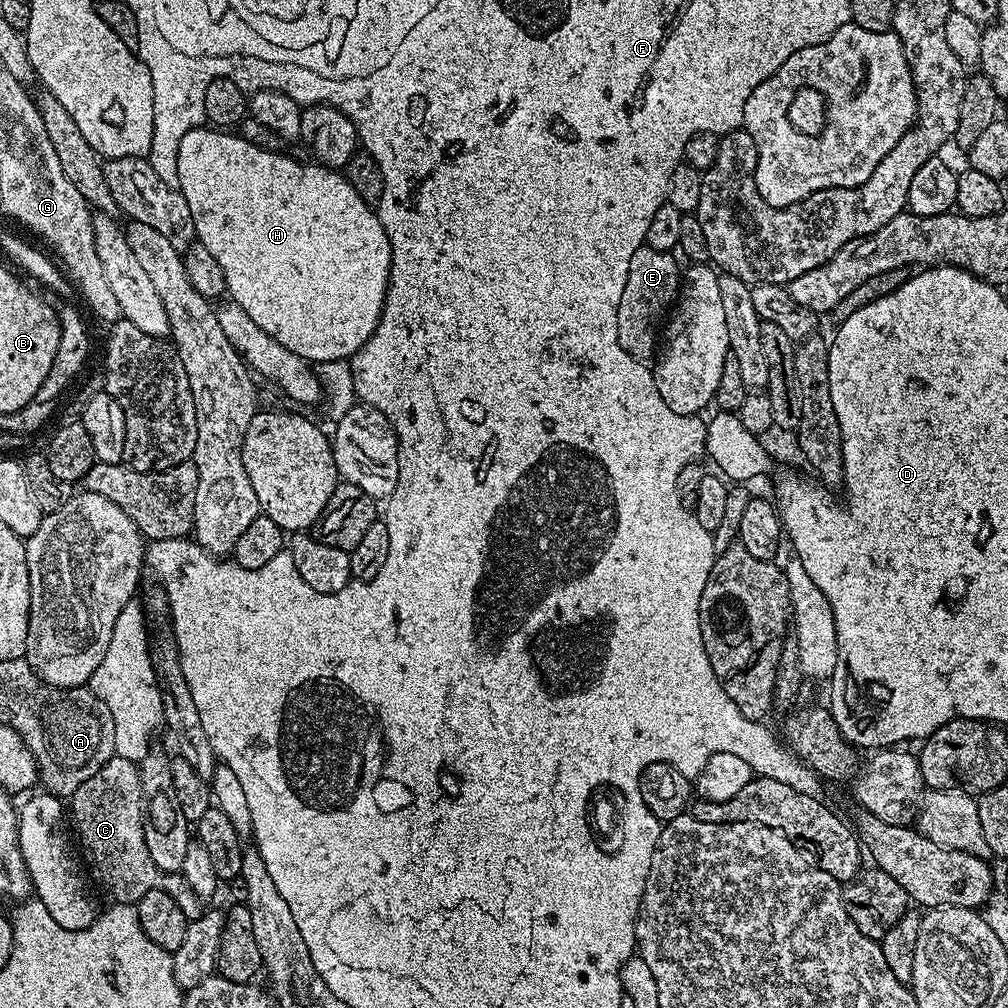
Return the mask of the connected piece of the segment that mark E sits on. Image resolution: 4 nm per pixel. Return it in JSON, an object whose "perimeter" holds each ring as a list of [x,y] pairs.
{"perimeter":[[[647,246],[634,250],[634,254],[630,256],[630,274],[626,274],[626,287],[622,289],[622,302],[618,302],[616,307],[620,351],[645,362],[657,355],[656,335],[659,332],[661,335],[662,325],[670,309],[677,303],[681,288],[682,264],[672,252],[654,250]]]}

